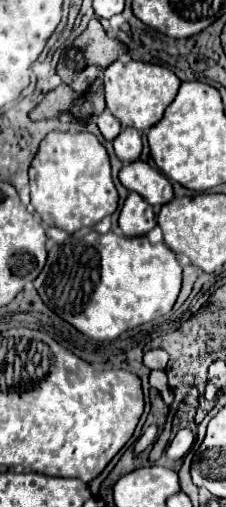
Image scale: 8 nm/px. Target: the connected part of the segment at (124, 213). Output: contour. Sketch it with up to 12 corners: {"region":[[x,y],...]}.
{"region":[[138,193],[120,211],[120,229],[128,237],[156,227],[156,213]]}

